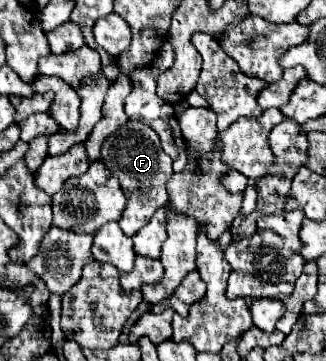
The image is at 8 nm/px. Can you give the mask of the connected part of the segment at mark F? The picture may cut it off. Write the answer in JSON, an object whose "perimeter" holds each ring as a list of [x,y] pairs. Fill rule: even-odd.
{"perimeter":[[[127,122],[113,132],[113,136],[109,136],[109,140],[103,144],[101,160],[115,176],[119,176],[123,194],[127,196],[127,208],[119,220],[119,226],[127,236],[135,236],[151,220],[155,210],[167,204],[169,198],[165,184],[169,176],[173,176],[173,160],[161,150],[157,134],[139,122]]]}

